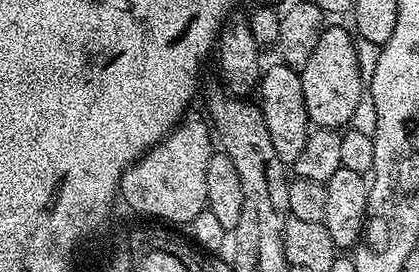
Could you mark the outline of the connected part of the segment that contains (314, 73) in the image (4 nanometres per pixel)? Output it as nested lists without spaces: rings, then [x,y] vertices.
[[[324,27],[313,55],[299,72],[301,90],[305,90],[305,110],[317,128],[346,129],[353,118],[353,110],[357,110],[357,102],[361,102],[365,94],[365,77],[359,69],[355,49],[357,40],[348,29],[347,32],[343,28]]]

